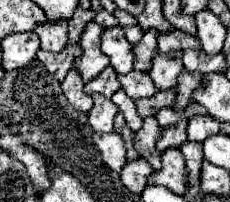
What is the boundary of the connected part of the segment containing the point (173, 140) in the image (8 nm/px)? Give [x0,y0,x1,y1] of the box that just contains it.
[159,121,187,151]

